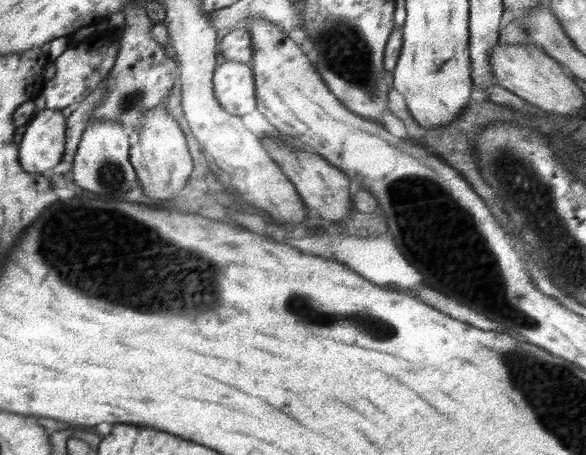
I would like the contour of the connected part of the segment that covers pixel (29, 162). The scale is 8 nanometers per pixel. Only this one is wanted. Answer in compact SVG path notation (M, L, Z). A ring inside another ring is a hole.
M60 110L37 111L20 137L20 164L28 173L56 167L66 152L67 119Z

